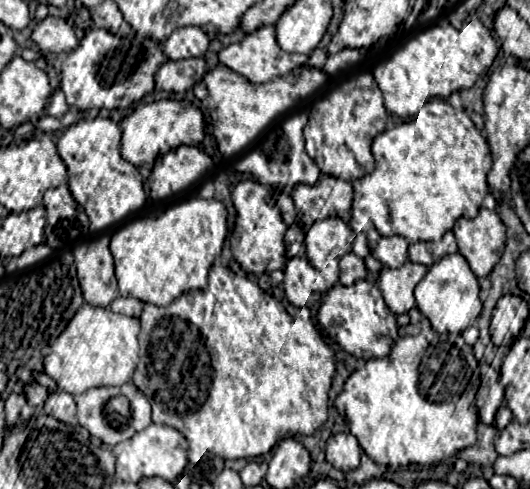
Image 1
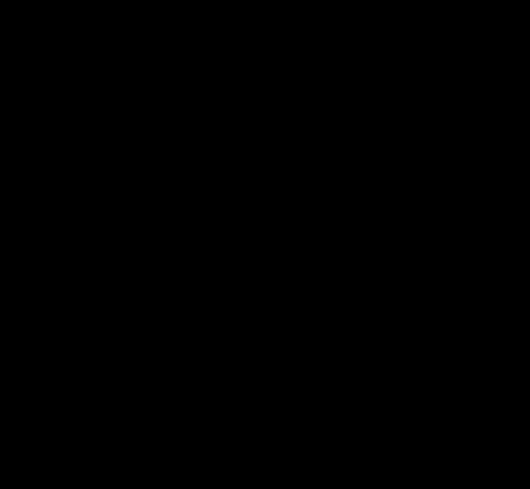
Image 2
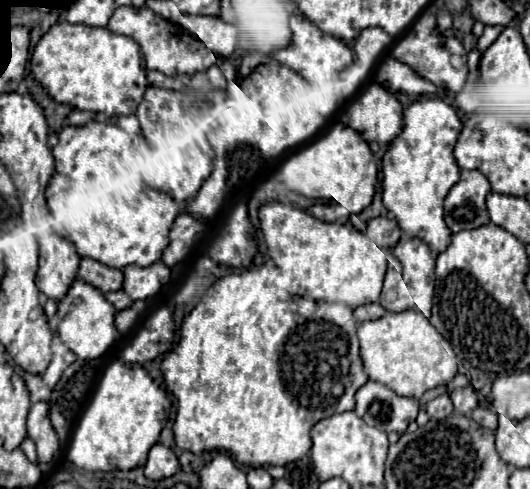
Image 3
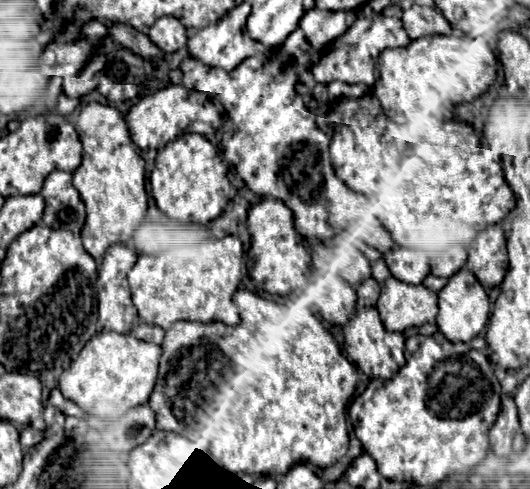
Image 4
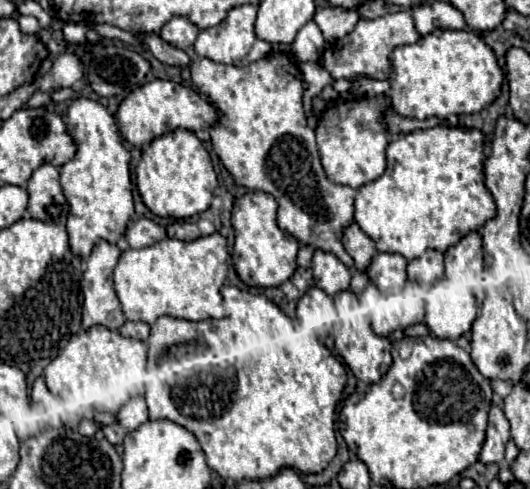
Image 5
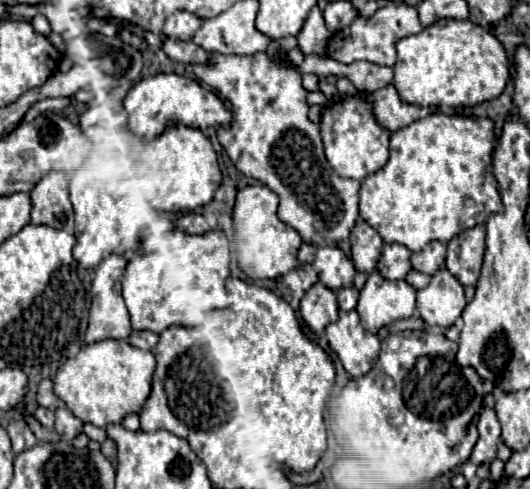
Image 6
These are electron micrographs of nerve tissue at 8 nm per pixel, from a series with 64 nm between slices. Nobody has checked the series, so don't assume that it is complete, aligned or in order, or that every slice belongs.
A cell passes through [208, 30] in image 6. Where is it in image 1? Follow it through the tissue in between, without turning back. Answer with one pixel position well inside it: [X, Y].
[260, 58]

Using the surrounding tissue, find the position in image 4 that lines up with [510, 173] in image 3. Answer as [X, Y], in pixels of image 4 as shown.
[24, 173]

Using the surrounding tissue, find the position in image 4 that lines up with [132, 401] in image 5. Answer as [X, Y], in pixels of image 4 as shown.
[134, 413]

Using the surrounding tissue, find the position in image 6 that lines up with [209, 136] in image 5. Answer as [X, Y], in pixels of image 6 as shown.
[213, 127]

